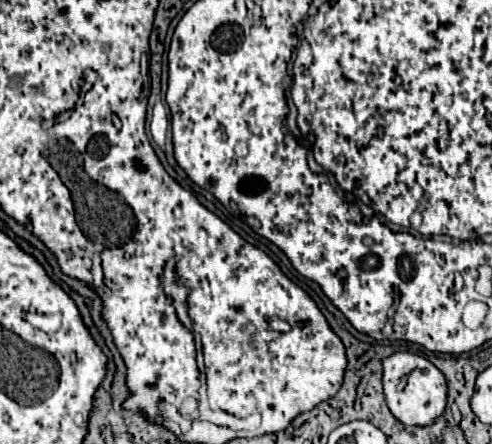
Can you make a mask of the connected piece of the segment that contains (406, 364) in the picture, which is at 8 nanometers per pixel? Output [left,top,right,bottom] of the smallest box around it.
[383,353,447,427]

